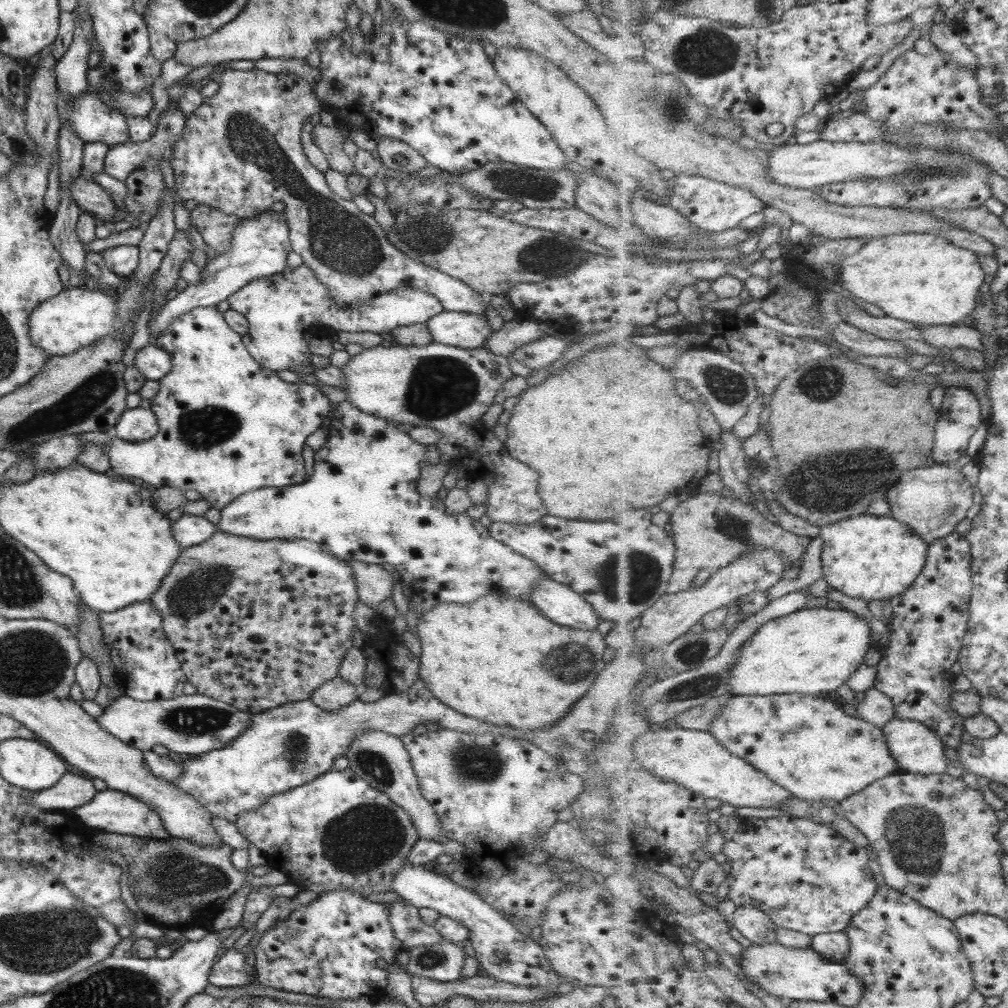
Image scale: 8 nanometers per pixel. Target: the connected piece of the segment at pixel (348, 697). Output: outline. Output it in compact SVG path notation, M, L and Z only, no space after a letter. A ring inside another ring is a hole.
M339 675L332 679L315 688L308 699L313 705L325 712L335 712L338 708L353 703L353 701L358 700L360 693L360 688L351 686L349 682L342 680Z

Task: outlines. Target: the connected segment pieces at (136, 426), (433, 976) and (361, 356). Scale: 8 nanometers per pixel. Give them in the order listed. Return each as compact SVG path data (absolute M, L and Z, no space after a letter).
M134 407L125 408L111 432L125 442L138 443L155 436L157 431L158 425L153 411L149 407Z
M449 941L416 946L409 949L405 972L442 983L452 983L460 978L465 952L465 945Z
M436 342L419 347L399 345L381 348L377 345L350 356L340 368L343 375L340 389L347 395L346 401L365 414L392 423L426 427L437 431L440 437L433 445L439 454L448 458L449 462L459 462L465 469L465 476L469 481L480 480L486 486L484 515L491 522L529 524L546 514L546 508L543 508L543 503L535 490L537 474L523 466L521 462L511 460L504 443L481 421L481 416L493 403L499 387L513 376L508 362L509 358L495 356L482 347L465 350Z

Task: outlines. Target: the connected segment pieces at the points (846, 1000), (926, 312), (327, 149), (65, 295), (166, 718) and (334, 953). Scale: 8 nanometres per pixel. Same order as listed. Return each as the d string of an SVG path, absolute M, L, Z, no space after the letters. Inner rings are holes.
M752 943L744 950L744 959L737 962L742 972L782 1000L810 1000L856 1007L864 998L865 983L855 976L847 964L830 961L811 947L791 948L781 943Z
M901 233L879 238L869 238L861 251L840 262L842 291L851 292L854 298L881 314L923 325L955 325L968 321L976 310L981 284L989 282L976 252L961 248L945 237L931 233Z
M318 124L312 128L311 136L311 141L325 155L329 169L343 176L355 173L352 160L349 160L349 156L343 152L342 146L346 138L341 135L338 127Z
M81 284L61 291L57 296L40 302L28 318L29 336L35 346L49 356L71 354L114 332L116 325L116 298L111 291L93 291Z
M196 693L150 702L133 700L122 694L108 704L94 721L105 732L137 750L151 750L155 744L159 744L169 752L195 756L217 750L225 743L231 742L248 727L246 724L249 717L249 712L241 712Z
M352 888L321 892L307 906L297 905L285 919L277 919L260 936L253 948L256 982L277 990L335 1001L357 1000L360 997L380 998L387 986L388 972L378 968L375 959L382 958L387 966L393 966L403 946L395 938L389 924L387 904L368 902L363 897L363 892L354 891Z

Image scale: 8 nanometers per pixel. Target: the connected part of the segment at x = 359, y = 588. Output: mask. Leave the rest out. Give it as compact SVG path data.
M358 560L346 563L353 573L359 603L375 607L381 601L391 598L392 578L389 571L385 571L381 565L362 563Z

